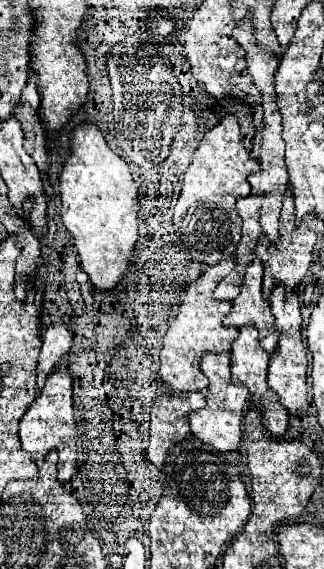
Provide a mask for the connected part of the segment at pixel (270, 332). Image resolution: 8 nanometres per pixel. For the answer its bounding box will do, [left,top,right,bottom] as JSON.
[225,258,277,354]

